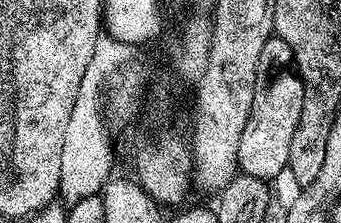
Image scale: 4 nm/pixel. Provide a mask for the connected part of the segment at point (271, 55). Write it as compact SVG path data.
M276 35L263 47L255 79L255 95L247 125L240 136L237 161L238 170L255 179L272 182L273 177L281 172L284 174L289 167L291 138L295 136L295 127L299 127L299 115L303 111L303 83L296 72L284 73L285 64L290 64L292 56L291 47L281 44Z

